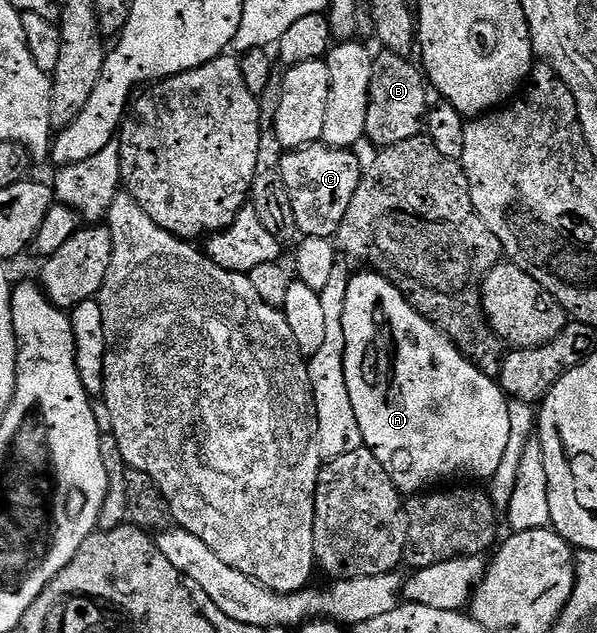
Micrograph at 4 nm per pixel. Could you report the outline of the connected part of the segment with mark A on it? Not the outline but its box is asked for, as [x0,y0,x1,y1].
[343,269,509,497]

